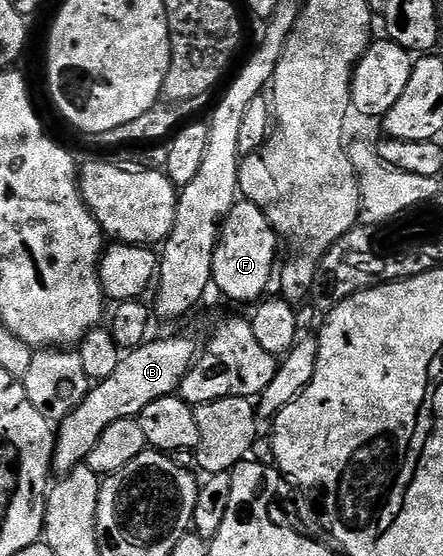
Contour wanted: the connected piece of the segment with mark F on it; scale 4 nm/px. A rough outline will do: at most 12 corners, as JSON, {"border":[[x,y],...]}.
{"border":[[242,199],[219,233],[213,284],[261,300],[278,236]]}

